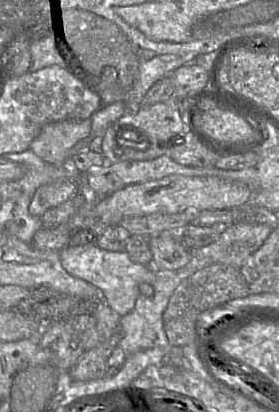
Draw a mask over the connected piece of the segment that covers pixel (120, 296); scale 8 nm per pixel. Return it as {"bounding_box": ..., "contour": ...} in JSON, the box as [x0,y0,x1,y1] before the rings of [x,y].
{"bounding_box":[59,244,155,316],"contour":[[[96,244],[83,246],[68,246],[59,253],[63,268],[71,275],[89,282],[99,288],[104,301],[120,316],[133,310],[139,297],[139,286],[148,283],[154,286],[155,273],[146,265],[134,263],[126,252],[106,251]]]}

